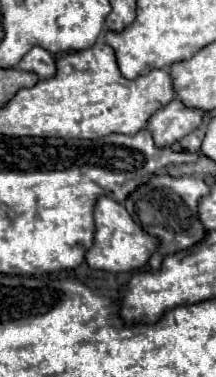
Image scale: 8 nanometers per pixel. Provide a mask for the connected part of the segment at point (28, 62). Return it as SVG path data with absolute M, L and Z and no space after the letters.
M32 47L18 63L18 69L22 71L34 71L40 79L48 79L50 75L54 75L56 67L54 67L54 59L52 55L42 49L42 47Z

